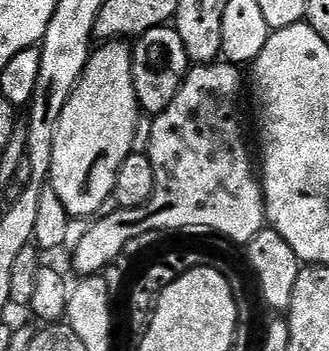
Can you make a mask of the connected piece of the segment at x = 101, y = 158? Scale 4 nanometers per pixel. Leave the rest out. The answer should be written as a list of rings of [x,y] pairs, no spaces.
[[[120,39],[101,44],[88,58],[76,90],[70,95],[66,107],[62,107],[56,128],[54,159],[50,163],[48,176],[50,188],[58,195],[58,199],[62,199],[62,207],[66,207],[69,218],[95,218],[98,209],[110,201],[114,179],[118,179],[118,167],[122,167],[122,163],[134,152],[132,144],[136,138],[136,125],[141,120],[142,110],[134,85],[131,48]]]

